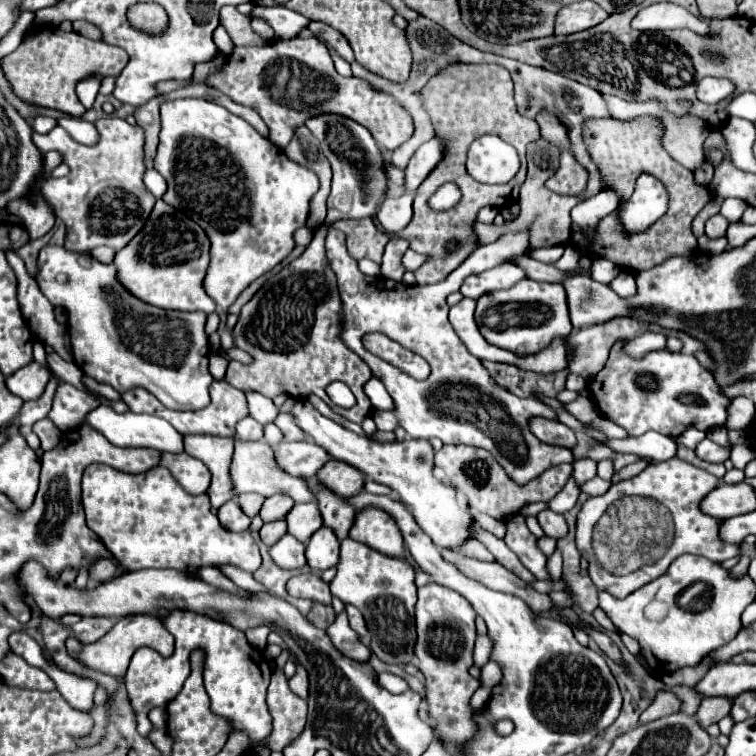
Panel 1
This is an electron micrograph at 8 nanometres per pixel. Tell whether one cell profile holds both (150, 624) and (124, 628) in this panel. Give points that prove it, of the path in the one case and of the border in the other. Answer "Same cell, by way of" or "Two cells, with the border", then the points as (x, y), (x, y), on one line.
Same cell, by way of (137, 625)

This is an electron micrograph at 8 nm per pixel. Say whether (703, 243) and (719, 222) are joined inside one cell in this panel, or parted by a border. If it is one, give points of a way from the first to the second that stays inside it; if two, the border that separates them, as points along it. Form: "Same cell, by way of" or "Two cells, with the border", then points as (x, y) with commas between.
Two cells, with the border (704, 233), (705, 235), (707, 235), (707, 237), (709, 237), (709, 239), (717, 239), (724, 237), (726, 235)

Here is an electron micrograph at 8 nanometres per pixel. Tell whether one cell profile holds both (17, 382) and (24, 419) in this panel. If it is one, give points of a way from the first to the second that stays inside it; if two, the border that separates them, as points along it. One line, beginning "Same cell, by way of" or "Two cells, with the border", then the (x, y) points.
Two cells, with the border (24, 402), (38, 399), (44, 393), (47, 383), (50, 381), (50, 378), (52, 378)

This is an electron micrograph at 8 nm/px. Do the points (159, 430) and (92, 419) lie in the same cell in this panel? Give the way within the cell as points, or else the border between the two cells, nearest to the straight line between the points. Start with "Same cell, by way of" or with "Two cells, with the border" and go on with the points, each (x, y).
Same cell, by way of (126, 425)

